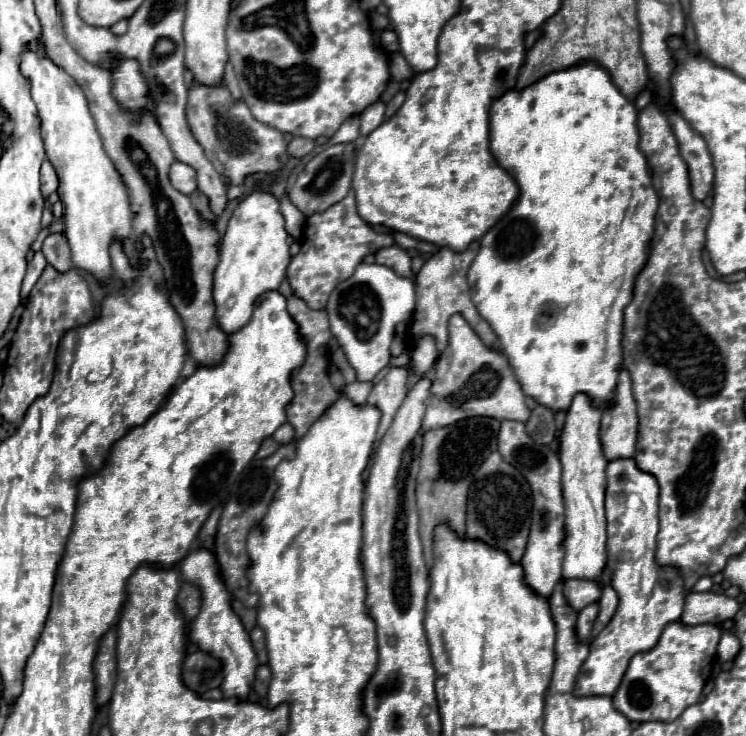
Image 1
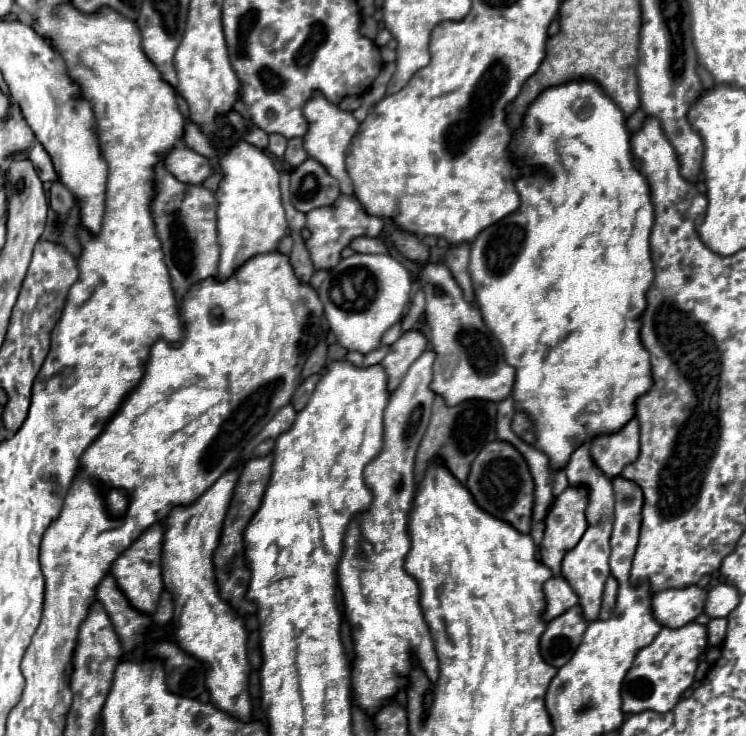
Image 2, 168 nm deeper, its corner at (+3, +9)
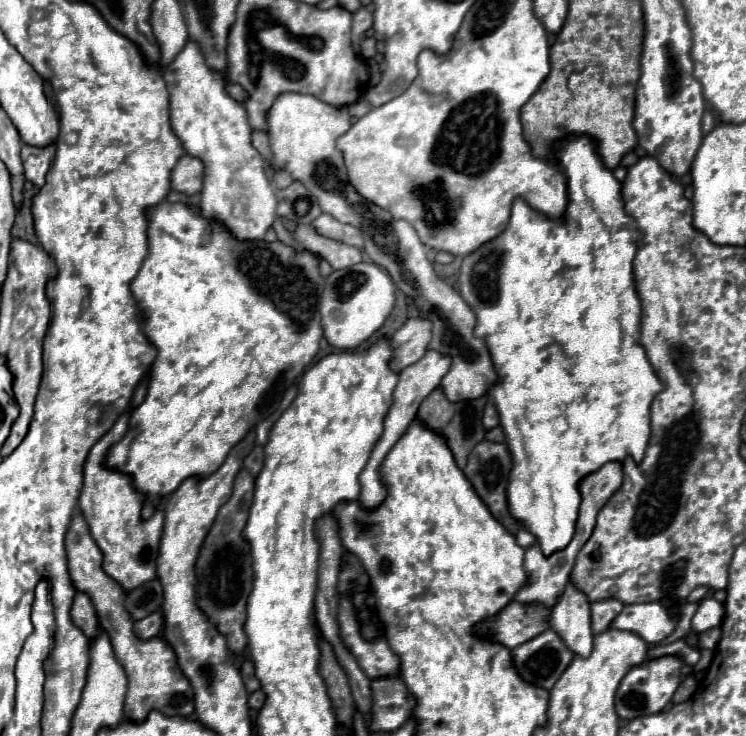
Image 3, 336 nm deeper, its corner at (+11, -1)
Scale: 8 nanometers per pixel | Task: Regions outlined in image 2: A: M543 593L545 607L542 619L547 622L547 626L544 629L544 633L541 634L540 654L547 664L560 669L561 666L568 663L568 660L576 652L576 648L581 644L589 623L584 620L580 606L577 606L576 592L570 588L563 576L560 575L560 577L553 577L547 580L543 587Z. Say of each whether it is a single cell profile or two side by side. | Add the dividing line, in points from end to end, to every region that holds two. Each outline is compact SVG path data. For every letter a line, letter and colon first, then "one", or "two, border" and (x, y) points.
A: two, border (576, 605), (573, 605), (547, 622)

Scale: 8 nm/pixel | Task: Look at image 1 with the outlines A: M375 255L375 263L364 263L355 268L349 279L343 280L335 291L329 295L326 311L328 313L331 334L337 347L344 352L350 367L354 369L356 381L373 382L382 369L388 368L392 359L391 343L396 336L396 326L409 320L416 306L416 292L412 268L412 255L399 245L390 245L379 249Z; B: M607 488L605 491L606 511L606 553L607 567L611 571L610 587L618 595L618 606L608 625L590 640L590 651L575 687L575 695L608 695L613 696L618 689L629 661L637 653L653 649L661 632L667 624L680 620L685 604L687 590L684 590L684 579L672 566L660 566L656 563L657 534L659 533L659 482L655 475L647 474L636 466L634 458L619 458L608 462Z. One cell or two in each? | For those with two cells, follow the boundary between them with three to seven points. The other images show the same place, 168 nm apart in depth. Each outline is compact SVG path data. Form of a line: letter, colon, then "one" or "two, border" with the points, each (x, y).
A: two, border (375, 262), (388, 266), (400, 275), (413, 278)
B: one

